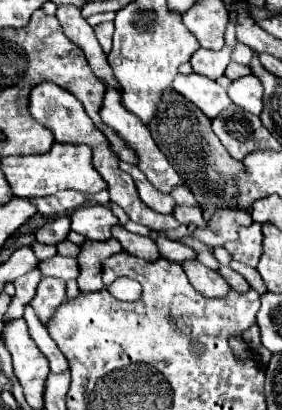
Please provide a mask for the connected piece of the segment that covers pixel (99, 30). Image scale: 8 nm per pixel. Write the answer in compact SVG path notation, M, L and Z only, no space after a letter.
M108 21L108 23L100 23L94 27L96 31L96 37L98 37L98 43L100 43L102 50L108 55L112 49L112 38L114 35L114 23Z

